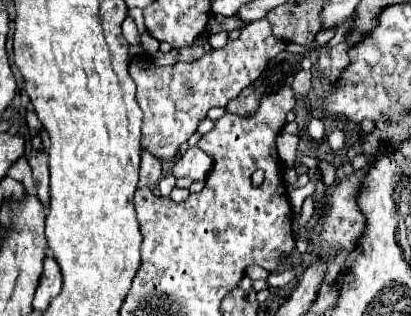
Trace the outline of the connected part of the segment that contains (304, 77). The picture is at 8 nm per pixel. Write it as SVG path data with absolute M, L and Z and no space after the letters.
M300 70L294 76L293 84L291 84L291 90L295 90L295 94L301 94L305 96L310 91L312 82L312 73L310 70Z

